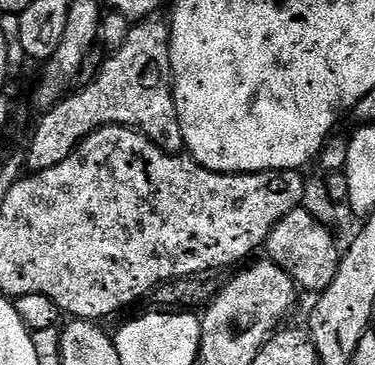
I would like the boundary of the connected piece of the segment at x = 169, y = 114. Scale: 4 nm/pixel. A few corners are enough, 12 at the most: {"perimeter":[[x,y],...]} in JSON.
{"perimeter":[[145,19],[90,87],[60,98],[28,145],[33,173],[126,125],[184,149],[170,25]]}

